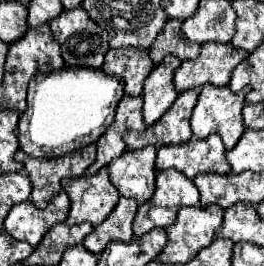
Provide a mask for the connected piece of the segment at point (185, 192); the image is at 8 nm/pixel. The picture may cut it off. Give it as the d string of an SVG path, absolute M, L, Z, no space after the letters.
M179 170L157 172L157 190L151 200L139 206L133 220L133 234L143 236L153 228L167 228L175 222L179 208L197 206L199 190Z

